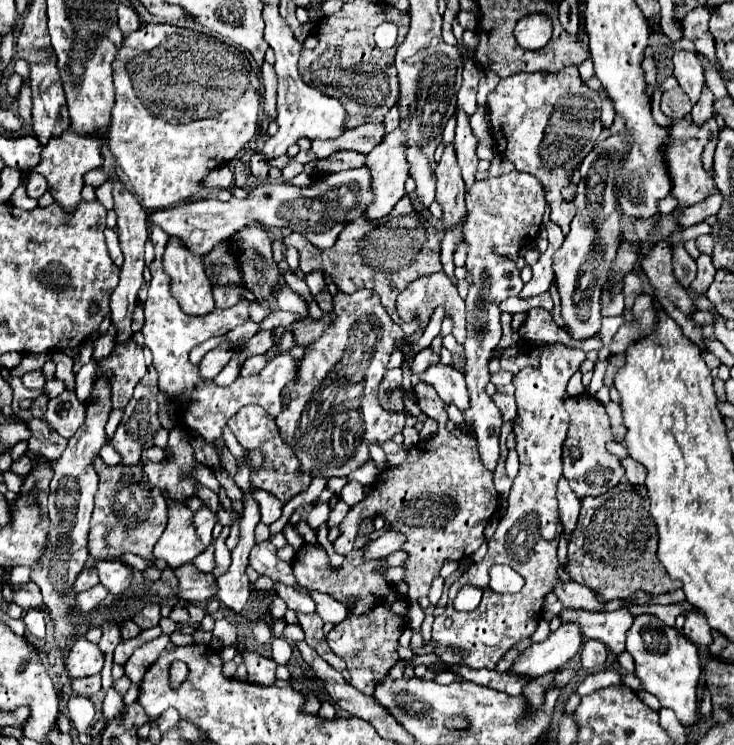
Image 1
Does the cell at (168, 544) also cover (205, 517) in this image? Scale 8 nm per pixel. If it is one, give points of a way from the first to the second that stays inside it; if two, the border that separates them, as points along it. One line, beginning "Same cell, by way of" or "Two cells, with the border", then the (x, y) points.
Two cells, with the border (195, 513), (193, 519), (194, 528), (196, 534), (198, 535), (198, 538), (200, 539), (200, 542), (202, 542), (202, 544), (206, 547)

